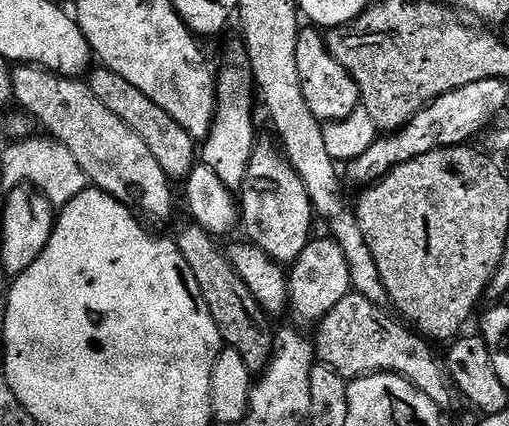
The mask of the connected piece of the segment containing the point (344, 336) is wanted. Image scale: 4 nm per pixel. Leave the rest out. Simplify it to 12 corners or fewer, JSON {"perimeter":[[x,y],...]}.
{"perimeter":[[345,296],[315,335],[346,378],[398,373],[448,409],[430,345],[382,305]]}

